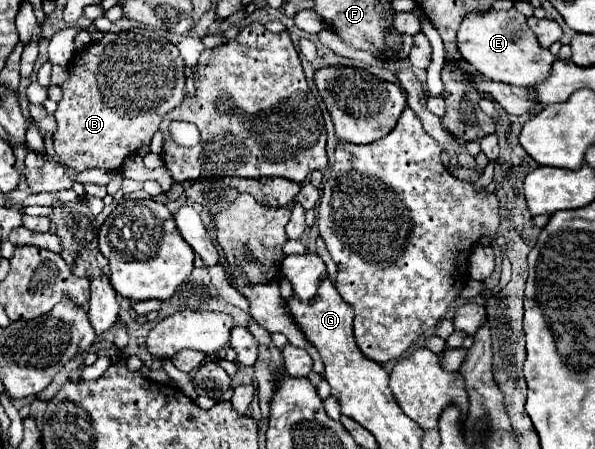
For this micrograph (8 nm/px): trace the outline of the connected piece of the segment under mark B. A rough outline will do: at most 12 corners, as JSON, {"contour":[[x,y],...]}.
{"contour":[[160,31],[76,53],[52,137],[76,171],[118,171],[182,103]]}

